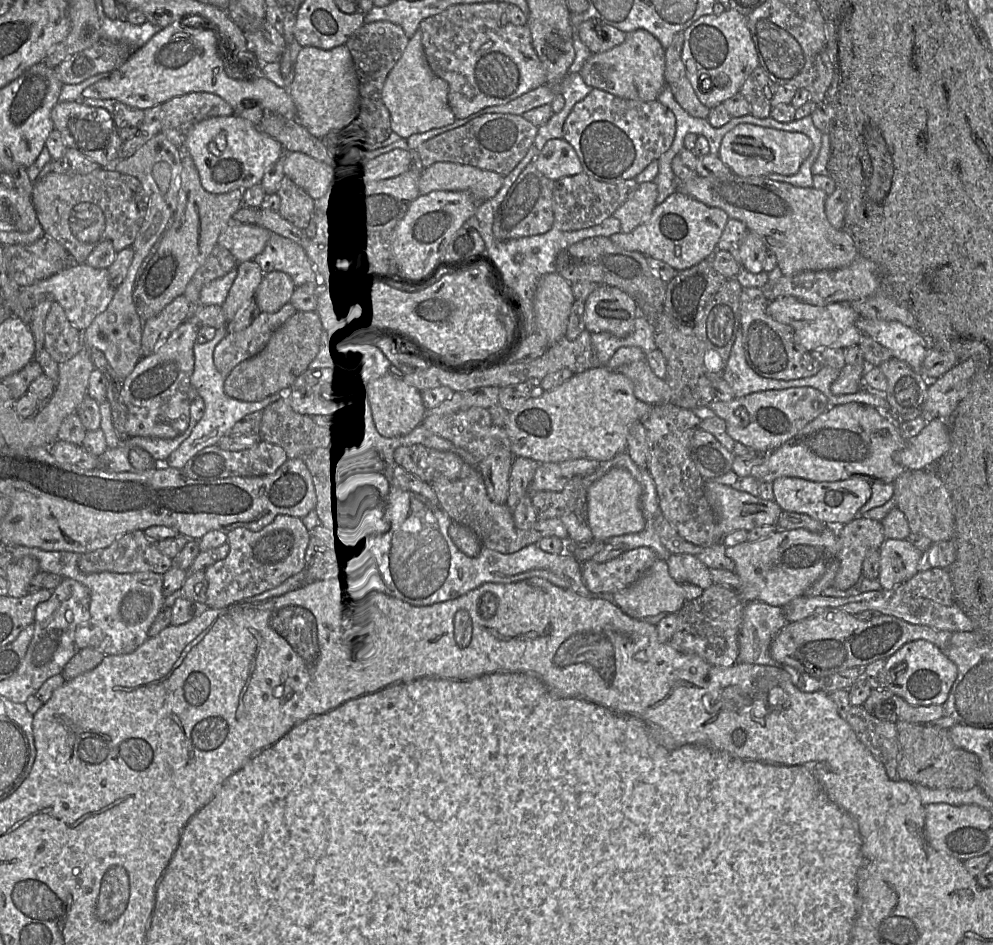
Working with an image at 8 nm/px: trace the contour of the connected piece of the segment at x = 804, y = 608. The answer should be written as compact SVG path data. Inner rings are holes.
M931 568L918 572L911 579L890 590L870 591L847 597L802 595L782 607L788 623L803 620L825 609L837 609L852 615L874 610L882 615L894 616L911 624L925 625L953 633L975 630L970 618L956 604L952 579L949 570L944 568Z

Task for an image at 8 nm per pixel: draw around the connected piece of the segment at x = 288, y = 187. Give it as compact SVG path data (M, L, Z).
M286 176L276 193L281 199L279 214L297 227L306 229L315 213L316 200Z

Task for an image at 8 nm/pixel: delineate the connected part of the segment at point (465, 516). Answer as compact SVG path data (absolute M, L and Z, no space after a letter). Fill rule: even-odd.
M472 467L471 473L462 479L453 481L438 478L430 485L438 498L439 508L449 516L452 522L473 530L482 547L495 550L501 554L511 554L527 545L536 544L545 537L556 536L561 540L568 541L568 531L560 518L538 519L530 529L518 529L510 508L506 504L497 504L490 499L482 475L474 467Z

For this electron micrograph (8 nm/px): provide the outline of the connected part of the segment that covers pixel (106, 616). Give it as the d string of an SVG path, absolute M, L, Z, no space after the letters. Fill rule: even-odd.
M9 546L9 550L13 562L25 556L32 556L38 560L40 571L74 579L89 589L90 618L77 625L75 630L75 642L79 649L91 647L104 655L123 655L135 651L149 638L148 631L165 602L163 574L152 571L85 574L78 568L78 558L81 554L75 552L45 551L27 546Z

